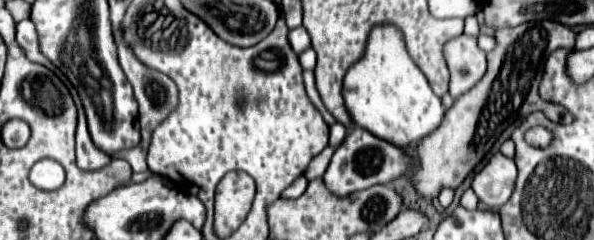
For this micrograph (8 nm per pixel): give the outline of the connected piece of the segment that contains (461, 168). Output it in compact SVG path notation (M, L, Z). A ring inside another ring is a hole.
M531 21L531 23L517 25L517 27L501 27L495 31L495 39L497 39L497 45L491 53L487 53L489 67L483 79L471 91L467 91L463 97L455 101L455 105L445 113L441 127L435 133L427 135L417 147L417 155L415 155L417 159L415 159L415 169L413 169L413 187L423 199L433 201L441 193L443 187L457 189L467 179L467 175L485 159L485 155L491 151L491 147L499 139L499 135L509 125L521 123L523 117L527 117L533 111L545 111L547 115L553 113L551 111L553 105L549 105L547 101L539 97L539 81L543 77L543 65L555 49L575 47L577 33L563 23Z

